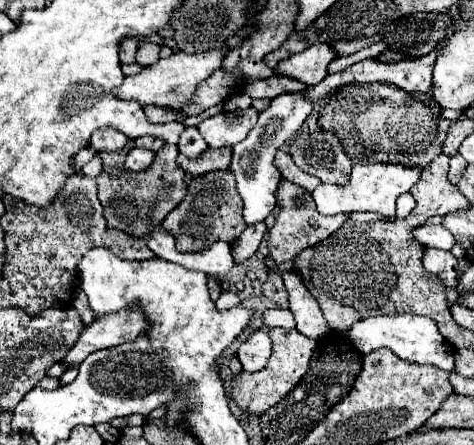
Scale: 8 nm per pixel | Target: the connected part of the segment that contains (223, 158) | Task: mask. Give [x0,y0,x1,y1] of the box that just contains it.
[178,147,232,175]

